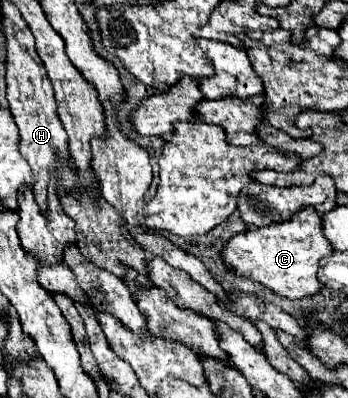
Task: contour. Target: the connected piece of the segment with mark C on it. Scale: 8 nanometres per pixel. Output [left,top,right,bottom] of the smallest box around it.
[222,208,330,298]

